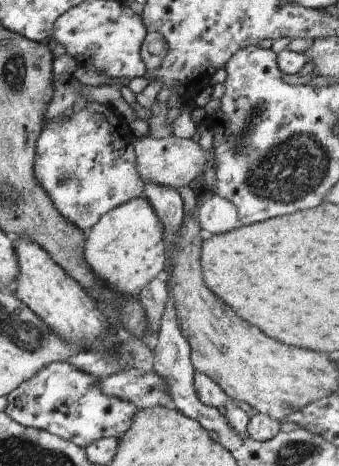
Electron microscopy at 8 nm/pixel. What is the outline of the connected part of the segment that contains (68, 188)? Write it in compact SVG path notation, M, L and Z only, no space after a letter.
M89 102L84 110L74 112L66 120L44 123L36 146L34 176L44 187L44 192L50 196L64 220L72 222L76 228L88 233L101 216L143 195L144 183L136 170L136 152L133 145L135 138L126 120L113 106L97 102Z

